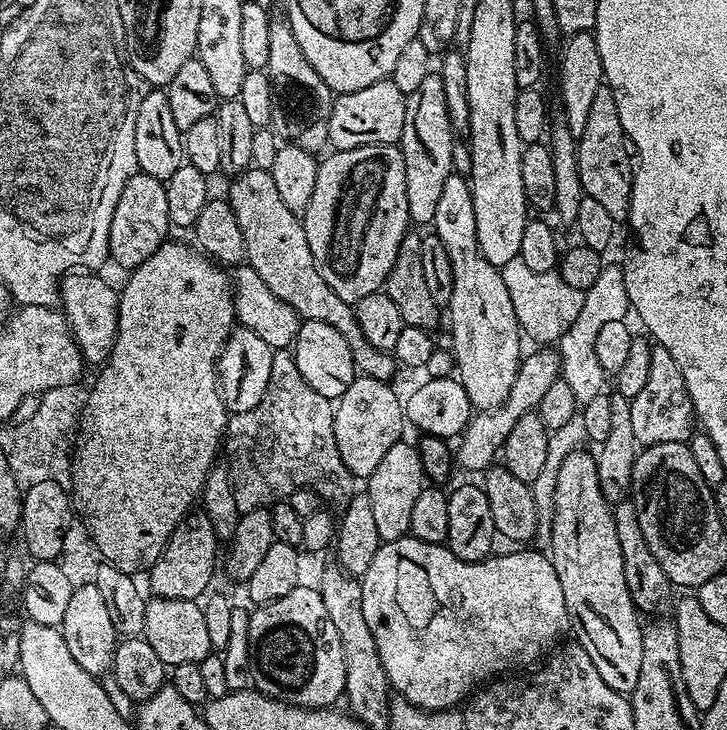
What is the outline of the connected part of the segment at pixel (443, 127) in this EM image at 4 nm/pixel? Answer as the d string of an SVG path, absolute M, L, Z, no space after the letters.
M429 74L418 90L407 93L406 122L402 126L399 149L406 162L406 206L413 225L431 225L434 210L446 186L446 178L454 174L452 168L452 123L446 110L446 90L439 74Z

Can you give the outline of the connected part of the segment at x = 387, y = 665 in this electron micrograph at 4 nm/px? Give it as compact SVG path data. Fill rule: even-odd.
M410 534L389 544L381 543L378 554L374 554L374 562L370 562L370 570L366 570L366 574L360 580L362 614L366 618L366 623L370 625L370 634L374 634L374 646L378 646L378 658L382 658L382 670L386 670L386 678L391 691L397 697L408 700L414 706L426 709L427 712L455 709L459 705L456 703L460 699L463 701L477 686L491 681L493 678L503 677L513 670L524 670L543 661L565 639L570 625L566 610L566 598L562 598L562 582L558 582L558 574L554 570L551 559L543 551L533 551L508 552L505 556L493 554L478 562L466 562L455 556L444 544L422 542Z

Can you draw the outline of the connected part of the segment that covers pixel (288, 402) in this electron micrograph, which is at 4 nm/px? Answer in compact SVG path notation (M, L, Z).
M273 351L272 361L270 362L270 386L266 386L266 394L262 394L262 402L258 402L258 406L254 406L254 410L250 410L249 412L237 412L229 415L228 430L226 433L226 452L227 448L228 460L226 460L226 467L232 476L234 500L237 503L237 510L240 514L249 512L250 510L258 510L259 508L268 508L273 504L279 504L287 496L294 494L294 490L298 490L299 488L312 488L319 494L321 501L328 502L328 500L333 500L337 506L343 505L354 491L352 472L346 470L346 466L342 462L342 454L338 454L338 442L334 442L333 401L322 398L322 394L318 394L318 390L313 390L306 383L306 378L302 378L302 374L298 370L298 362L292 356L291 351Z

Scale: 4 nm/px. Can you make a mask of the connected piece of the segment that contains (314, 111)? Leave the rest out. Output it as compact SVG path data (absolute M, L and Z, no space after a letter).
M270 15L270 58L266 58L266 71L272 87L272 132L284 144L319 153L319 148L328 144L334 93L318 78L318 70L306 62L306 54L302 54L302 46L298 46L298 38L294 38L287 15Z

